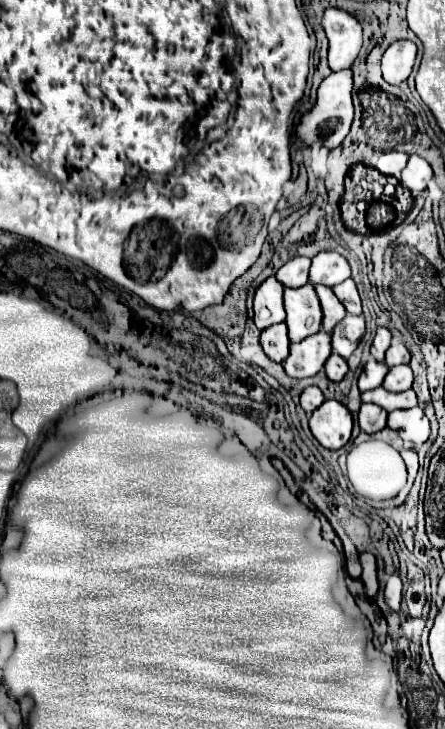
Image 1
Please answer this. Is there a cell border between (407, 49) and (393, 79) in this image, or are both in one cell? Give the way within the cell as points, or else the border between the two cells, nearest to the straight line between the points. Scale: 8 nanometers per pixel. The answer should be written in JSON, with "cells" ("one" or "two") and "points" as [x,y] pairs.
{"cells":"one","points":[[405,65]]}

